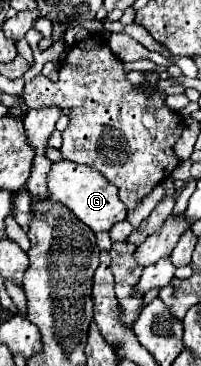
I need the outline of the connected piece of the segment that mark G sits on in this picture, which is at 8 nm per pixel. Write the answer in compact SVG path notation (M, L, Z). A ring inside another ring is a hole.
M59 159L51 165L47 177L47 197L45 199L31 197L31 211L47 213L49 209L53 209L53 205L65 205L67 209L71 209L73 215L79 217L79 221L83 221L95 233L109 231L117 221L123 221L127 217L127 209L119 199L117 189L101 173L97 173L89 165L79 165L67 159Z

